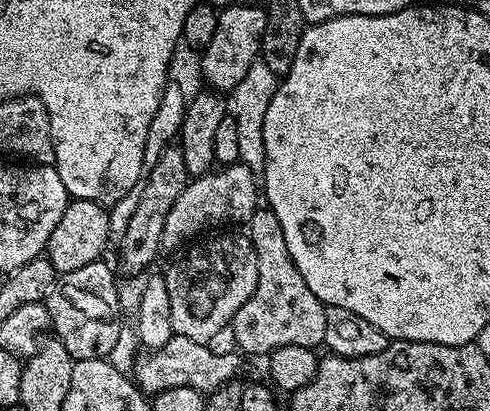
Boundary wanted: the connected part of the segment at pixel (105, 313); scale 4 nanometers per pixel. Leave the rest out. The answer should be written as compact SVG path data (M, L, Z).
M102 258L87 262L87 266L79 266L79 270L64 273L43 301L49 312L52 335L67 346L67 354L71 354L74 362L108 358L111 350L115 350L115 342L119 342L119 334L123 330L123 316L117 302L119 280L113 277L107 261Z

